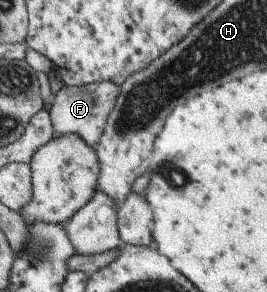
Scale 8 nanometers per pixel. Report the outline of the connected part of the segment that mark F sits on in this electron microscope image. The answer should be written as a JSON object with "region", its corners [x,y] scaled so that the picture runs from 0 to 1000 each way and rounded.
{"region":[[[378,281],[303,298],[266,298],[236,291],[206,322],[202,349],[184,377],[206,455],[221,462],[303,462],[326,497],[360,503],[382,483],[401,418],[408,414],[431,360],[438,360],[446,325],[457,322],[457,291],[423,281]]]}

